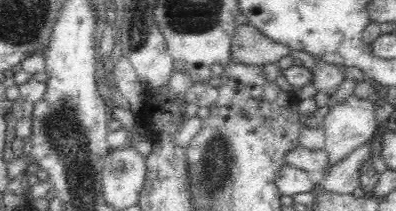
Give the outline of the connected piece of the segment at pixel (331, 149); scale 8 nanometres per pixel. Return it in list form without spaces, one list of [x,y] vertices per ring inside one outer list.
[[[355,94],[345,96],[343,99],[339,100],[335,105],[331,106],[328,109],[328,112],[325,114],[323,129],[325,133],[325,144],[323,149],[329,152],[329,167],[325,169],[322,173],[328,172],[328,169],[340,159],[347,157],[353,150],[358,146],[369,143],[371,140],[377,138],[380,134],[380,126],[378,124],[376,113],[375,113],[375,104],[368,99],[361,98]]]

